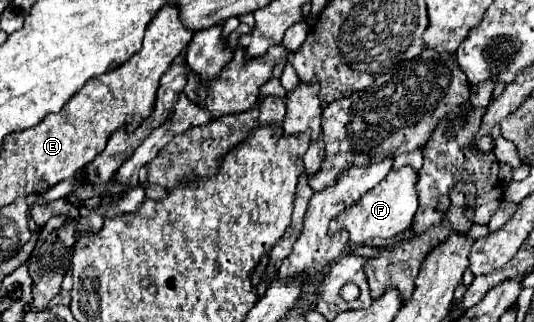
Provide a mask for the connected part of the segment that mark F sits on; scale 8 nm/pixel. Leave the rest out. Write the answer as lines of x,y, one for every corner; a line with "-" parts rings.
404,166
400,170
390,170
388,176
374,186
372,190
368,190
356,204
352,204
350,208
346,208
344,212
340,212
332,224
330,230
342,230
346,228
350,232
350,240
356,244
364,244
370,240
392,240
398,234
406,232
412,226
416,208
418,208
418,200
416,200
416,180
418,180
418,172
412,170
410,166

